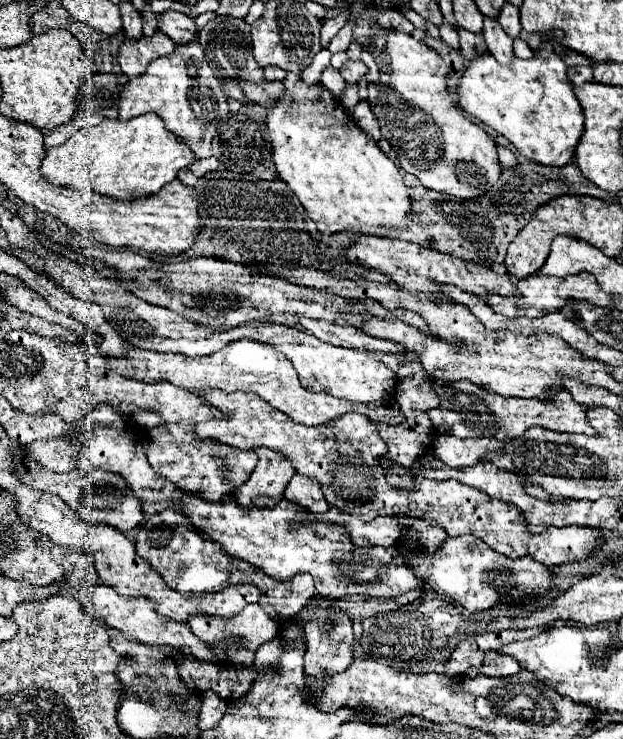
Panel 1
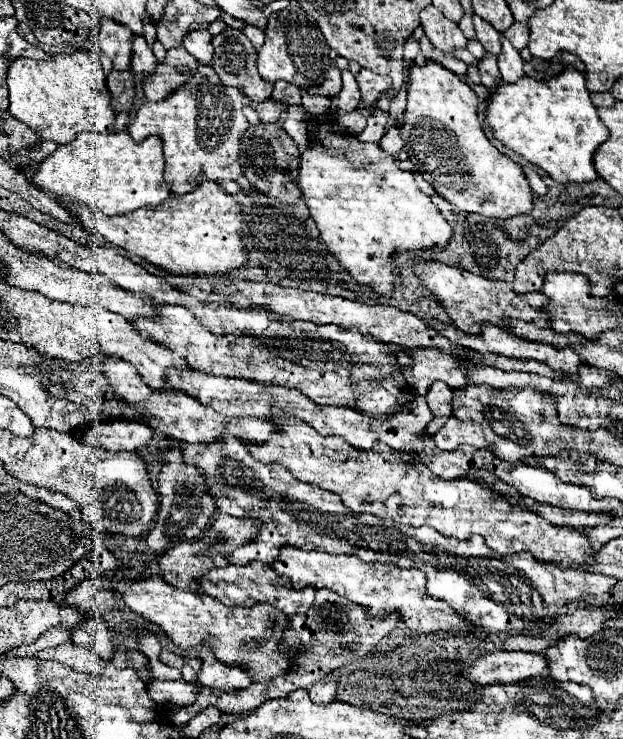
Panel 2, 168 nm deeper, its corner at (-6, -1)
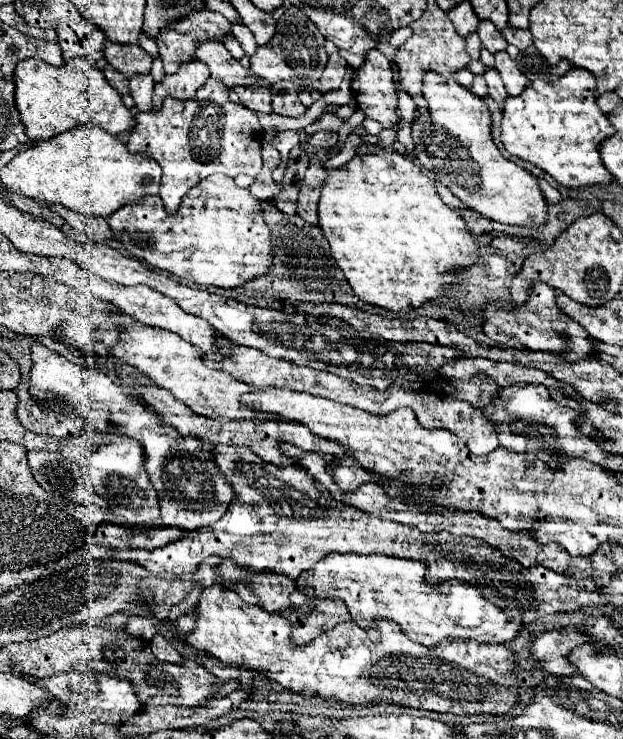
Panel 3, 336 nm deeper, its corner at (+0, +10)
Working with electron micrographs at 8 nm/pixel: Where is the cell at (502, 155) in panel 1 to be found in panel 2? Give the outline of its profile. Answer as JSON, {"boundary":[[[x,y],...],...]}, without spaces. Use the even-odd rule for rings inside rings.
{"boundary":[[[528,167],[528,169],[524,169],[524,173],[534,193],[536,193],[539,196],[548,193],[549,189],[543,181],[543,178],[540,175],[538,175],[533,169]]]}

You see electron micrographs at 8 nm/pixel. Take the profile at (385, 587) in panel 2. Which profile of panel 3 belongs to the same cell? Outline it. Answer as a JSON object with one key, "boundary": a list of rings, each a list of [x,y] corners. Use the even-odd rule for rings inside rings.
{"boundary":[[[329,553],[325,555],[313,569],[303,571],[297,577],[297,589],[301,593],[307,591],[307,595],[313,597],[335,597],[345,601],[349,607],[349,613],[357,625],[363,625],[363,629],[369,629],[369,637],[373,641],[379,639],[377,629],[373,627],[373,619],[389,619],[399,623],[401,631],[407,633],[413,641],[419,641],[423,645],[439,645],[443,639],[475,639],[477,643],[507,643],[513,641],[519,631],[523,629],[521,619],[509,619],[499,607],[489,603],[483,593],[475,585],[465,585],[465,581],[447,581],[443,589],[431,589],[425,583],[425,565],[421,561],[411,559],[397,559],[397,557],[385,557],[385,555],[353,555],[353,553]]]}

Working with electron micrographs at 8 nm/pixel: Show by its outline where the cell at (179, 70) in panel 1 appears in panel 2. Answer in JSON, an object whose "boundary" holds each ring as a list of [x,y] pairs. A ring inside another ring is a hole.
{"boundary":[[[199,66],[189,84],[175,90],[161,102],[145,102],[131,126],[129,134],[139,144],[147,136],[159,136],[165,154],[165,182],[171,194],[187,194],[205,180],[237,180],[243,176],[241,138],[249,122],[243,116],[241,92],[221,84],[219,76],[209,66]]]}

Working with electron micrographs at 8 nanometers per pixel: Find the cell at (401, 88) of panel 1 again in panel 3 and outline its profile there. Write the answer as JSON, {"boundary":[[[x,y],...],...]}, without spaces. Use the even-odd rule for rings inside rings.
{"boundary":[[[427,69],[423,73],[423,99],[429,105],[429,111],[425,115],[419,115],[411,123],[411,135],[415,141],[415,159],[419,165],[423,165],[427,171],[431,171],[437,181],[441,181],[455,197],[459,197],[469,209],[481,213],[483,217],[489,217],[499,223],[507,225],[521,225],[521,227],[537,227],[545,223],[547,215],[547,201],[541,195],[541,189],[537,185],[537,179],[519,167],[517,163],[505,159],[497,145],[491,139],[491,115],[481,97],[459,85],[453,77],[443,77],[441,73],[433,73]]]}

